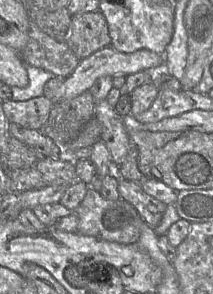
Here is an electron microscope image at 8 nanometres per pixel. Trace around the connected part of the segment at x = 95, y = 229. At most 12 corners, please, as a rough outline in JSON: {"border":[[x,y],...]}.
{"border":[[88,189],[78,233],[137,244],[145,223],[131,204]]}

